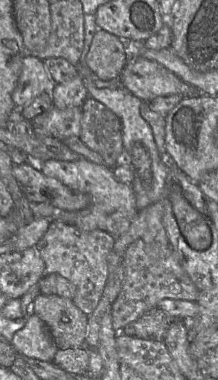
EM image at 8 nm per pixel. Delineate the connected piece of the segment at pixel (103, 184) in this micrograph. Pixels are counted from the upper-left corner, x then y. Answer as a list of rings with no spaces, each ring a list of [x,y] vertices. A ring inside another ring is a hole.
[[[85,158],[76,161],[47,160],[38,164],[41,172],[47,177],[58,179],[72,190],[88,194],[91,198],[90,205],[77,211],[78,217],[74,226],[80,230],[102,230],[114,237],[115,241],[130,227],[138,213],[136,196],[132,184],[119,182],[113,170],[106,165],[93,163]]]

